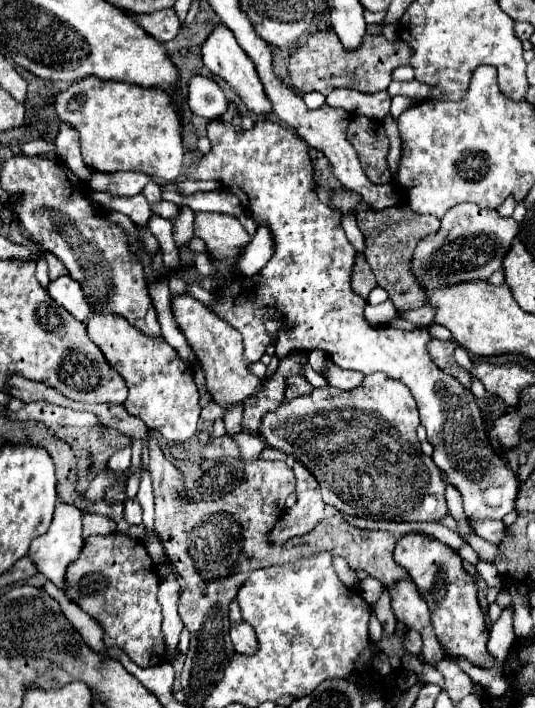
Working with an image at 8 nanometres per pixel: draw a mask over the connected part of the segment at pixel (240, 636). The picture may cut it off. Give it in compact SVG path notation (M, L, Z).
M240 622L238 626L232 626L230 628L230 638L232 638L232 644L234 644L238 654L254 654L256 648L258 648L256 634L254 634L252 626L248 626L246 622Z

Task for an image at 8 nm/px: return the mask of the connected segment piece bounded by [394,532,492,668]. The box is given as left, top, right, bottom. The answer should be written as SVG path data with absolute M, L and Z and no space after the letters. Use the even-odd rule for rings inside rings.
M408 532L398 540L394 558L402 568L408 570L420 596L426 600L432 626L436 630L436 636L442 648L448 654L464 656L476 666L490 668L492 658L486 650L488 628L484 622L484 612L476 598L476 584L472 576L464 570L464 564L458 552L452 550L450 546L444 546L442 542L436 542L436 538L428 538L426 534Z

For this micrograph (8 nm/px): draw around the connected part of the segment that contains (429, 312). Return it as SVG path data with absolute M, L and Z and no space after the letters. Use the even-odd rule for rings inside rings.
M422 306L422 308L416 308L416 310L408 310L408 312L402 312L402 318L412 322L412 324L418 324L418 326L428 326L434 320L434 308Z

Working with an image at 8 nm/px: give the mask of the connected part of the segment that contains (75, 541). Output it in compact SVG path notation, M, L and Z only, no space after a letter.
M58 502L56 504L56 512L54 512L54 520L50 524L50 530L44 536L32 540L28 556L36 564L38 572L42 572L48 580L52 580L58 588L64 590L66 566L80 556L82 540L84 540L82 538L82 512L76 506L68 506L64 502Z

